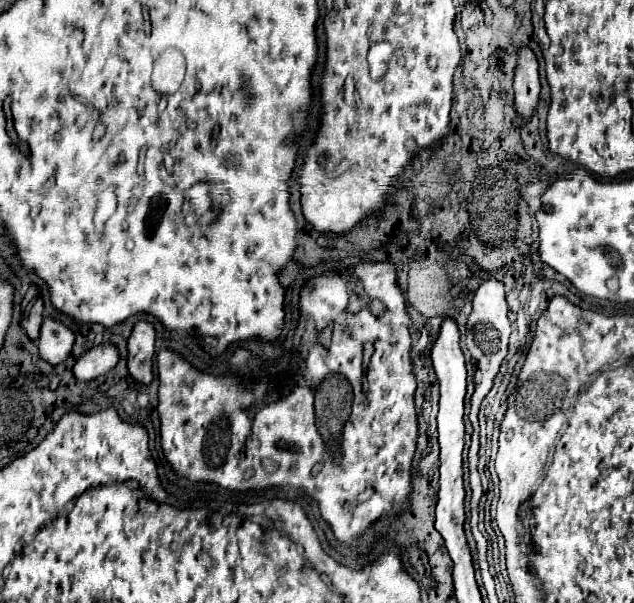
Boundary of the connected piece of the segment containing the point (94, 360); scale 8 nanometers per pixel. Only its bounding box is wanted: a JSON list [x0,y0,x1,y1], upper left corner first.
[73,342,119,380]

